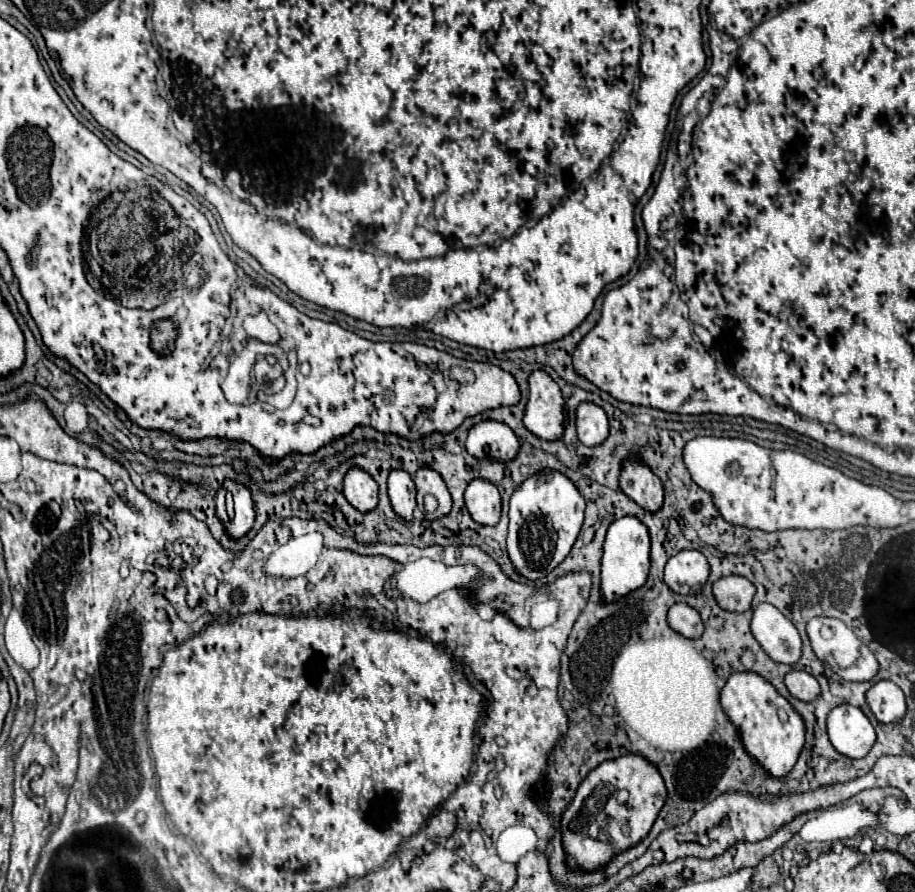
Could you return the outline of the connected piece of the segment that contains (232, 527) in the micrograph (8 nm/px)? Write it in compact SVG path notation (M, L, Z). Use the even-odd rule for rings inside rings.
M226 479L224 485L216 493L216 513L232 537L246 535L250 531L250 527L254 525L254 501L252 501L250 489L244 487L242 483ZM226 489L230 489L234 495L234 517L232 519L228 519L226 505L224 505Z

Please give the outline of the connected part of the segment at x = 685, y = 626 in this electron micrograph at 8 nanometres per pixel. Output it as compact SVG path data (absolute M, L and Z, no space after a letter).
M674 603L668 611L668 623L674 631L688 639L698 639L704 631L704 623L700 619L700 613L686 605L686 603Z

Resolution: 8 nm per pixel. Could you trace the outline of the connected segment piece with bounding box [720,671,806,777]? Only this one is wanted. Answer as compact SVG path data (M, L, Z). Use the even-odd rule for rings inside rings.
M752 671L732 673L726 685L722 687L720 703L726 715L730 717L730 721L740 729L744 749L750 755L754 755L766 767L766 771L770 771L770 775L782 777L790 773L790 767L794 767L800 755L800 749L804 747L806 727L804 727L804 719L800 717L800 713L794 711L794 707L774 689L774 685L766 681L762 675L752 673ZM780 709L786 709L788 713L786 723L778 715Z

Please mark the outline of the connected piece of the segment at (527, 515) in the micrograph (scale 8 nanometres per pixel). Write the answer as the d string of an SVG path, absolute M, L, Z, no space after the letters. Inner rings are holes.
M546 469L528 477L512 493L508 515L508 555L524 577L540 579L570 553L584 521L584 497L564 473Z

